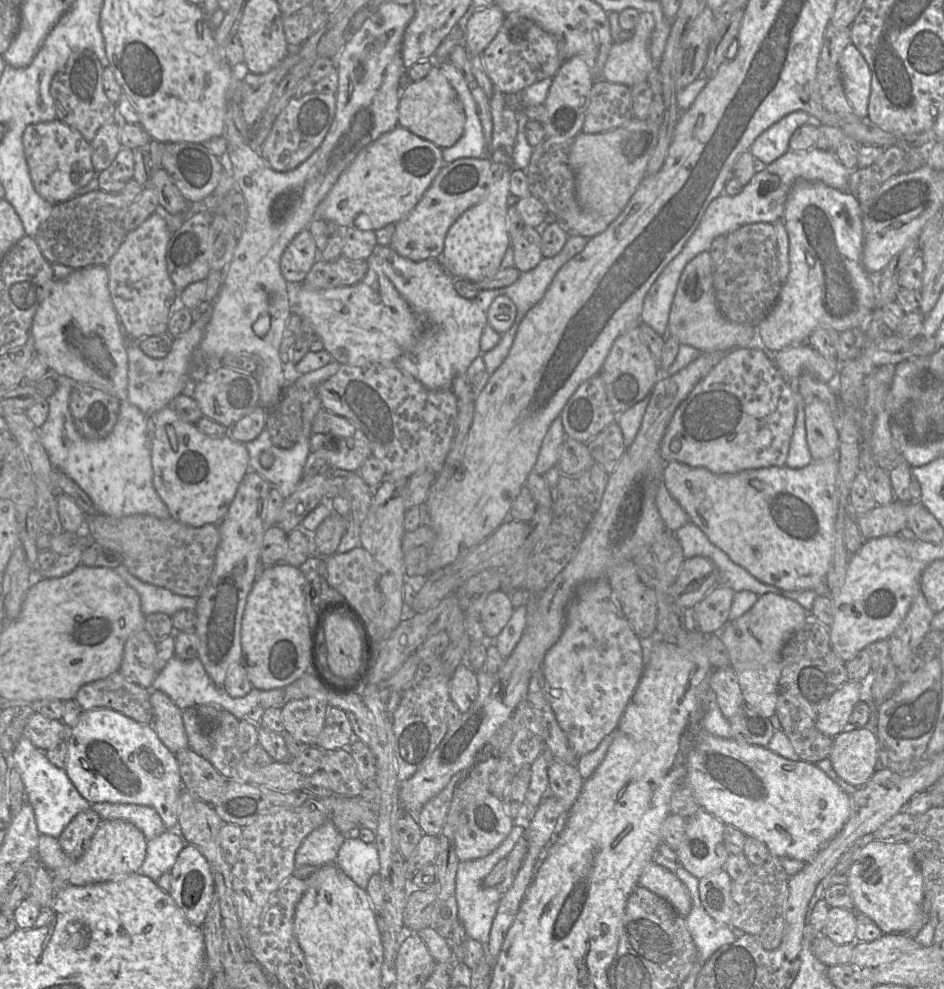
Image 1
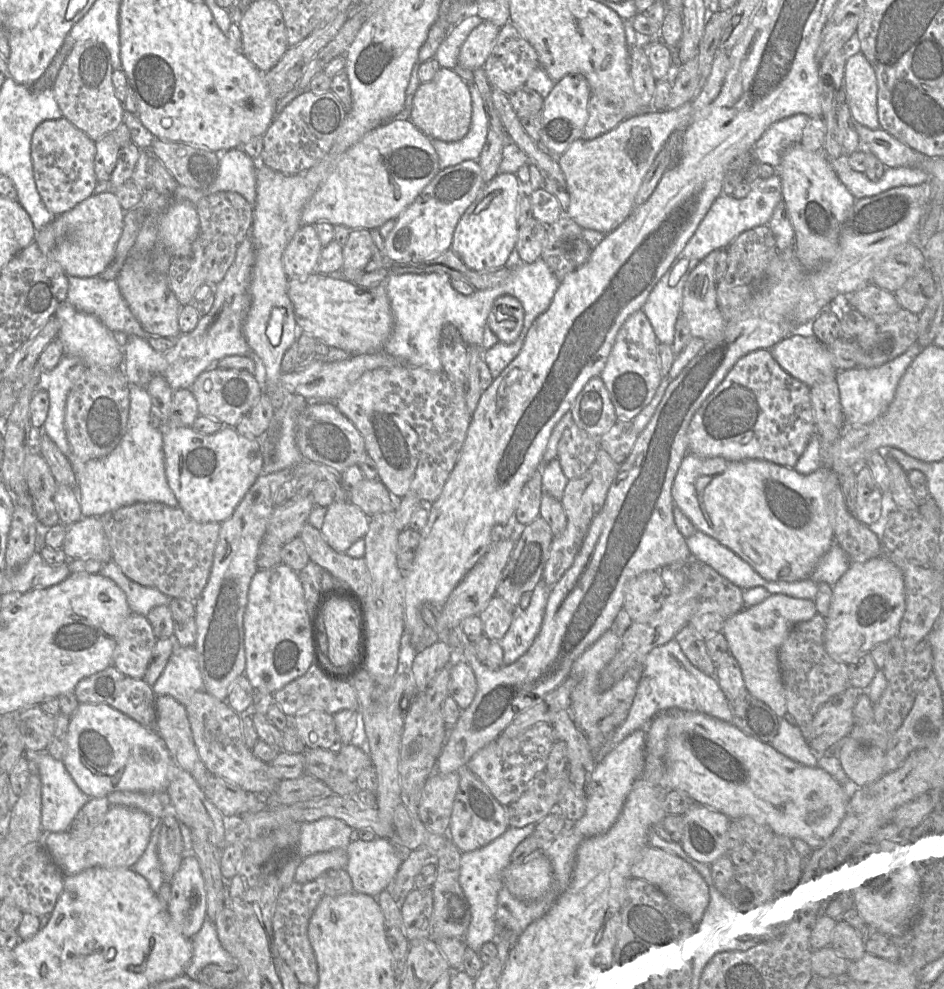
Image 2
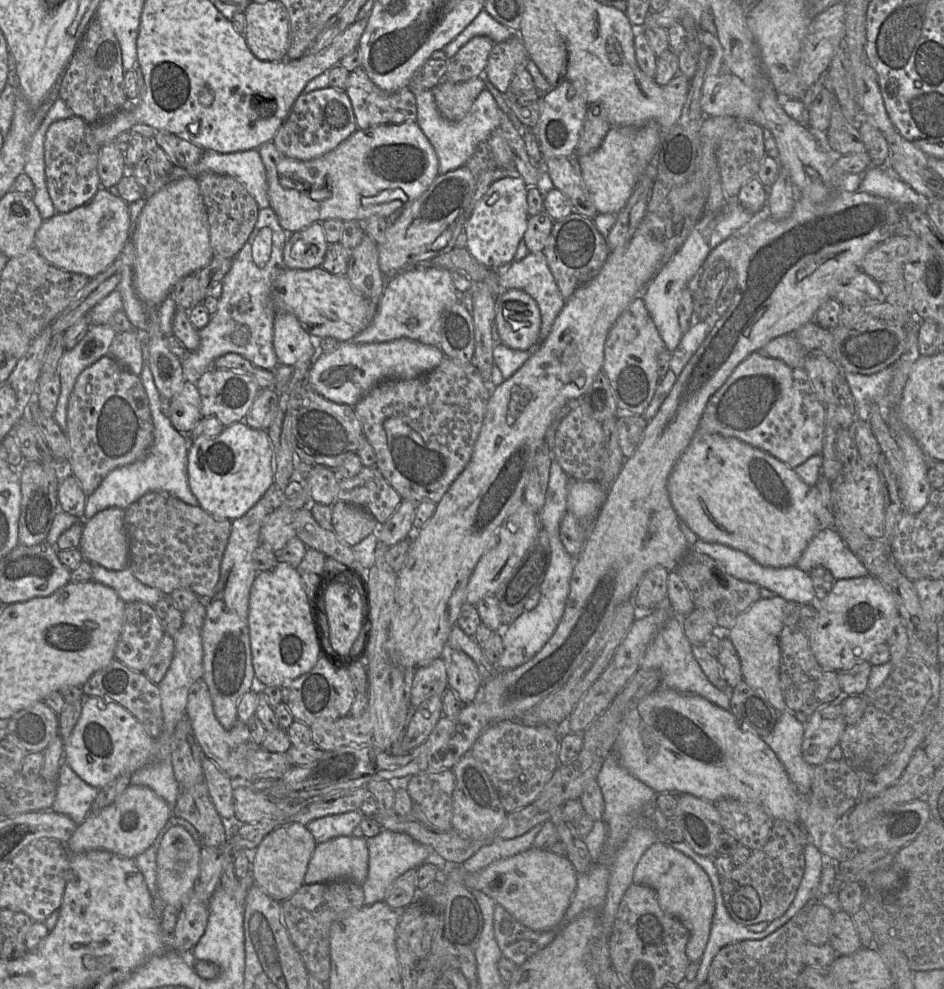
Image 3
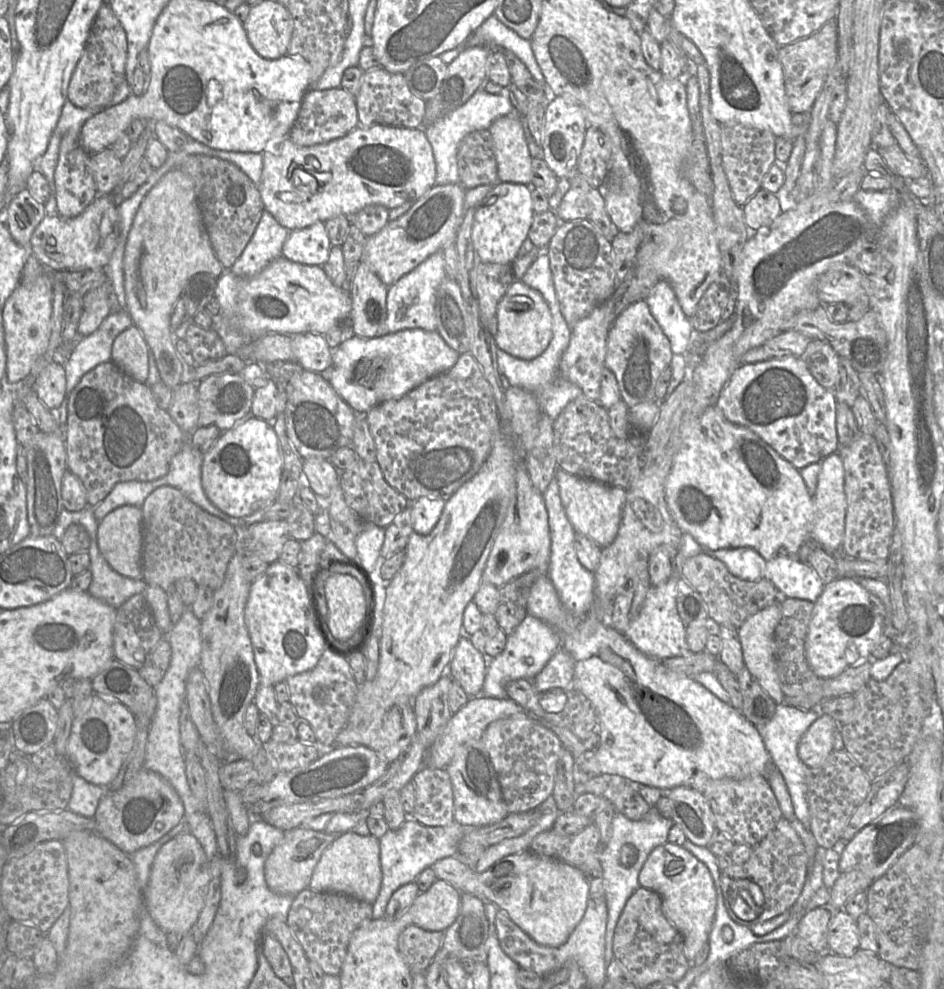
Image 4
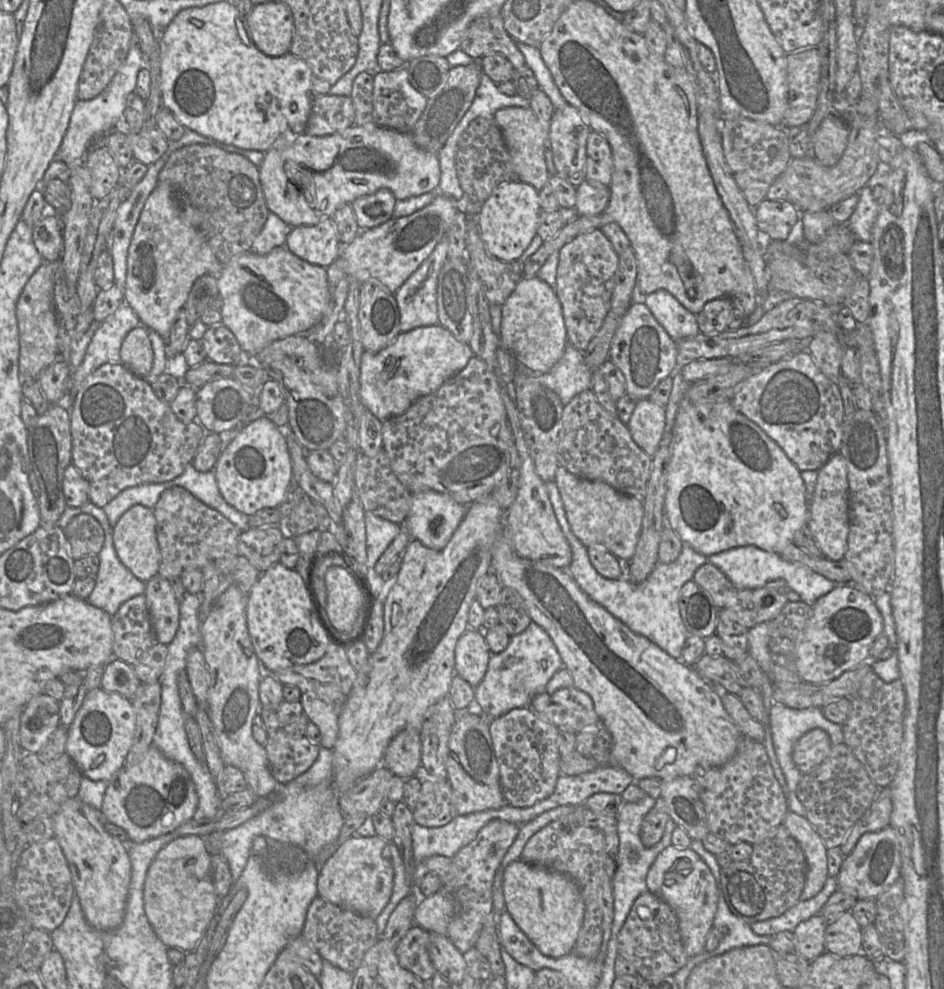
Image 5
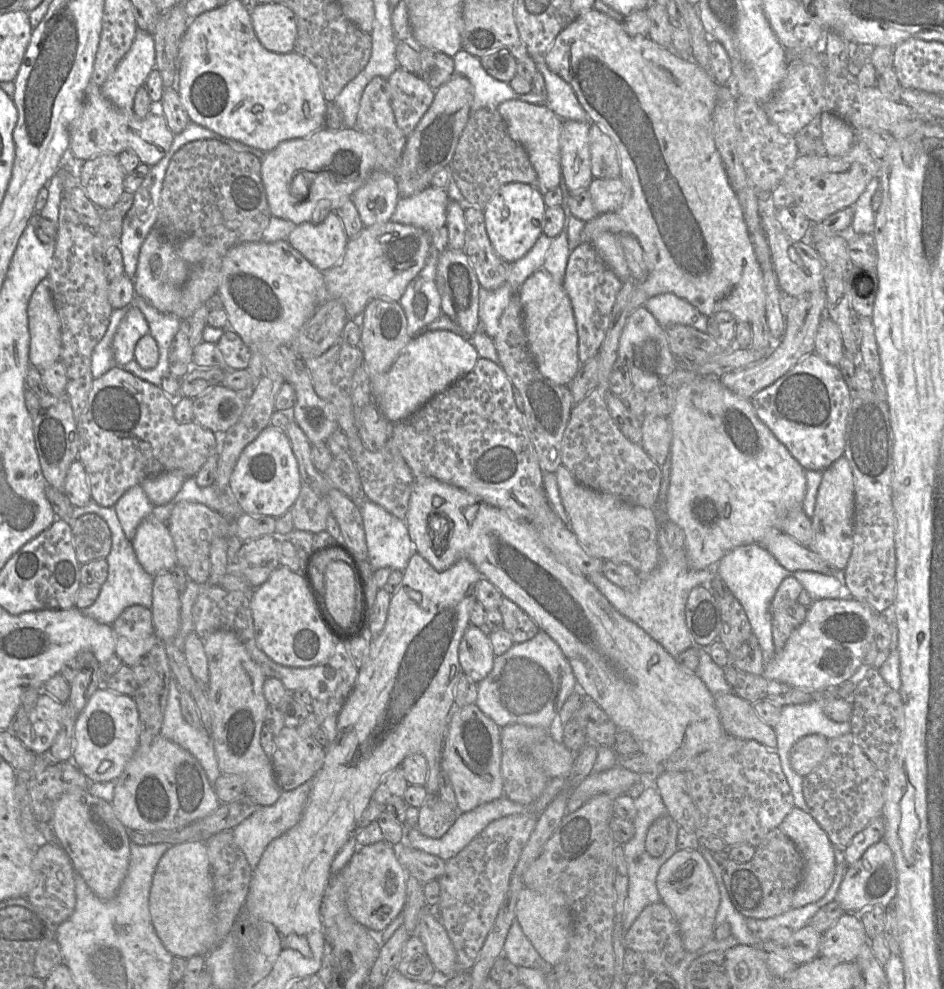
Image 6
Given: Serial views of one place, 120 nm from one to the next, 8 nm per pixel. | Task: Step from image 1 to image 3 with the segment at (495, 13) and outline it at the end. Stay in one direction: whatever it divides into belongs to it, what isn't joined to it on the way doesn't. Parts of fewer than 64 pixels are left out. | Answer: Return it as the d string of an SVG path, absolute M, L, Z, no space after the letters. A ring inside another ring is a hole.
M475 36L447 60L443 81L461 83L484 74L494 42L487 36Z

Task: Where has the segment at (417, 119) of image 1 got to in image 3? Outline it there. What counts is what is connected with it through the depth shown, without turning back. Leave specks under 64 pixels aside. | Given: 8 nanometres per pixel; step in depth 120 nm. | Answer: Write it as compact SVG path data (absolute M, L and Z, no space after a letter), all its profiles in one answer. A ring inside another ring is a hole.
M480 76L461 83L441 81L432 89L432 93L440 115L448 121L456 122L466 116L485 88L485 79Z

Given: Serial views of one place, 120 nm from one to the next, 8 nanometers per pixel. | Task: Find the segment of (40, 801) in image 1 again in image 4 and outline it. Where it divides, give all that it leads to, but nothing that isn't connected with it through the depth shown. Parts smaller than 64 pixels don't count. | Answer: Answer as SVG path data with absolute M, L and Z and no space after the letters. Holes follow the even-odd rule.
M76 773L73 777L73 790L67 809L84 817L94 817L105 787L92 784Z

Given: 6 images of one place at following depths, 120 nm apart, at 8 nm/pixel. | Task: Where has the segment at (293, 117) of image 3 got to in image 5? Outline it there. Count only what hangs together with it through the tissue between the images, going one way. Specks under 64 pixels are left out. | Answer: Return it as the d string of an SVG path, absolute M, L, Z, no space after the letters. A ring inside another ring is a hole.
M323 94L312 97L304 133L327 136L354 125L354 105L350 96Z

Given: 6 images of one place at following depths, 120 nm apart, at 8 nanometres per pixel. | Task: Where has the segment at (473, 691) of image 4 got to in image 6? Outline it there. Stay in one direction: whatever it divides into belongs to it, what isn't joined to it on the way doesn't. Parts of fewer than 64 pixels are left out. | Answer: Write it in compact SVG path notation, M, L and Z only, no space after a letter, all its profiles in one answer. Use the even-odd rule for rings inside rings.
M469 625L459 645L463 674L478 683L492 670L495 654L485 628Z

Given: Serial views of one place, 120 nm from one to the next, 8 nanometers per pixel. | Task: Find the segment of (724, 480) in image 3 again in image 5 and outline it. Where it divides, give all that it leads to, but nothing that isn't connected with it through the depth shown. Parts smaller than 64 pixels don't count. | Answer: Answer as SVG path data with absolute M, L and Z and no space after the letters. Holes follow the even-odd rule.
M685 397L681 400L673 427L665 513L667 524L683 543L706 557L748 545L780 555L793 543L797 531L808 523L805 490L801 471L783 449L737 411L730 400L709 403L694 403Z

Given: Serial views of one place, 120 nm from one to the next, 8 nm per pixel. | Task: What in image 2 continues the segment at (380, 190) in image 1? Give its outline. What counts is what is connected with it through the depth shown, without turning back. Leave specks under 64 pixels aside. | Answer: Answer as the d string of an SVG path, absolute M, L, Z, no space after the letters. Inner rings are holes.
M407 116L383 123L348 148L333 170L309 199L301 213L301 225L326 221L353 229L378 229L391 218L397 218L440 171L438 155L431 139Z

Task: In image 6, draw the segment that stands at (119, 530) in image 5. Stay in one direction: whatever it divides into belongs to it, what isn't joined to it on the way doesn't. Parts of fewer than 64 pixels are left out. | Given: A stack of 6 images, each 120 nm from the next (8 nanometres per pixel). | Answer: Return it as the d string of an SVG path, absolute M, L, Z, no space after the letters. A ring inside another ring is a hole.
M153 516L140 523L131 543L143 569L154 577L171 572L177 565L176 549L167 523Z

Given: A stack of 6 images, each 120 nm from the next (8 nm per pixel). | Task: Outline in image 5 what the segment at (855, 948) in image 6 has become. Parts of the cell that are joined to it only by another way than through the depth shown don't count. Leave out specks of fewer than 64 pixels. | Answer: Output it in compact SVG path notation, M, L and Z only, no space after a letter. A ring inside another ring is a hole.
M850 912L841 914L825 930L826 951L840 957L862 952L861 929Z

